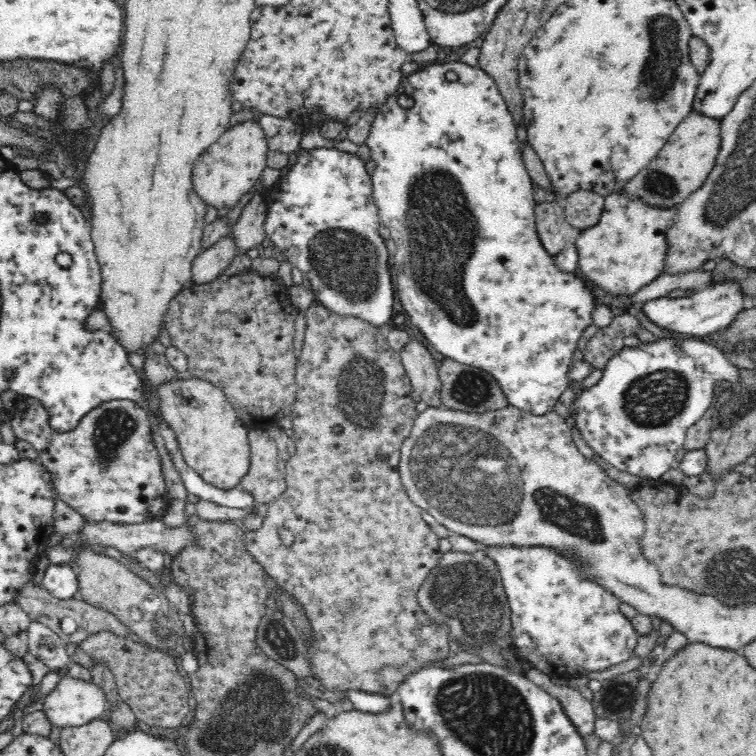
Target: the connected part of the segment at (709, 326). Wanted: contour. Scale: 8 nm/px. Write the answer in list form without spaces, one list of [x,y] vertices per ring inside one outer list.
[[[720,279],[710,282],[703,290],[694,289],[688,296],[670,298],[664,296],[648,300],[643,304],[643,312],[649,320],[665,331],[682,333],[684,336],[704,336],[728,329],[736,317],[744,310],[747,294],[739,279]]]

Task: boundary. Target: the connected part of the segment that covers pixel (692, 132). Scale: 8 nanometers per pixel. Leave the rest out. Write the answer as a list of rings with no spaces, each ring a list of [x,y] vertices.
[[[693,110],[680,122],[656,158],[623,188],[632,193],[632,197],[642,197],[650,205],[680,205],[691,192],[704,184],[712,172],[721,148],[722,122],[723,120]]]

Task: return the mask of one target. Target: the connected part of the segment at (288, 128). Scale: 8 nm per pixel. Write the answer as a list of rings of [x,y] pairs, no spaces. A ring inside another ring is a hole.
[[[265,115],[258,119],[268,139],[269,150],[290,153],[300,147],[300,140],[304,136],[304,128],[290,118],[278,118]]]

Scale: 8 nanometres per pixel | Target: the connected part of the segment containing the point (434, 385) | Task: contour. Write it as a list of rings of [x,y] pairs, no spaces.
[[[412,339],[400,354],[401,365],[411,382],[411,390],[416,391],[421,398],[421,407],[443,408],[440,398],[442,383],[432,353],[423,343]]]

